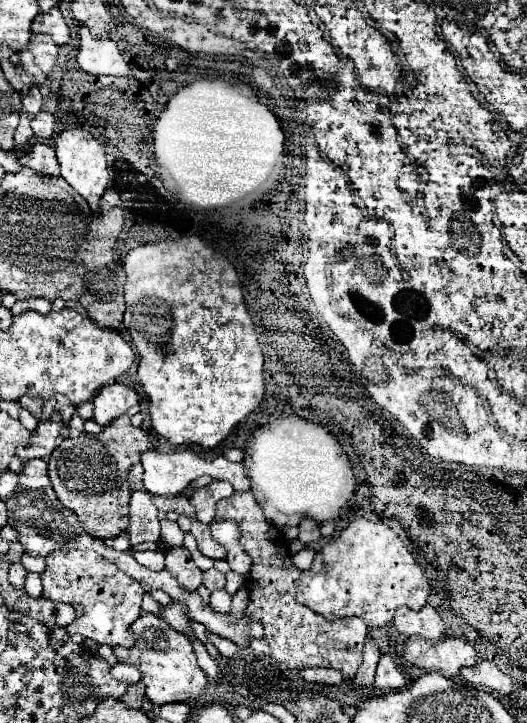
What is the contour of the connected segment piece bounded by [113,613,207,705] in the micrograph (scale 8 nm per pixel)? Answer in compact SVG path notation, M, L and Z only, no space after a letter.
M145 613L141 617L137 617L131 625L129 625L131 633L135 635L135 645L125 649L125 647L115 647L115 655L119 663L129 663L133 667L137 667L141 671L141 681L145 683L145 695L153 705L165 705L165 703L177 703L177 701L189 701L199 697L205 689L207 689L207 675L203 673L203 669L197 665L197 657L191 649L189 639L179 633L177 629L173 629L171 625L167 625L161 617Z

